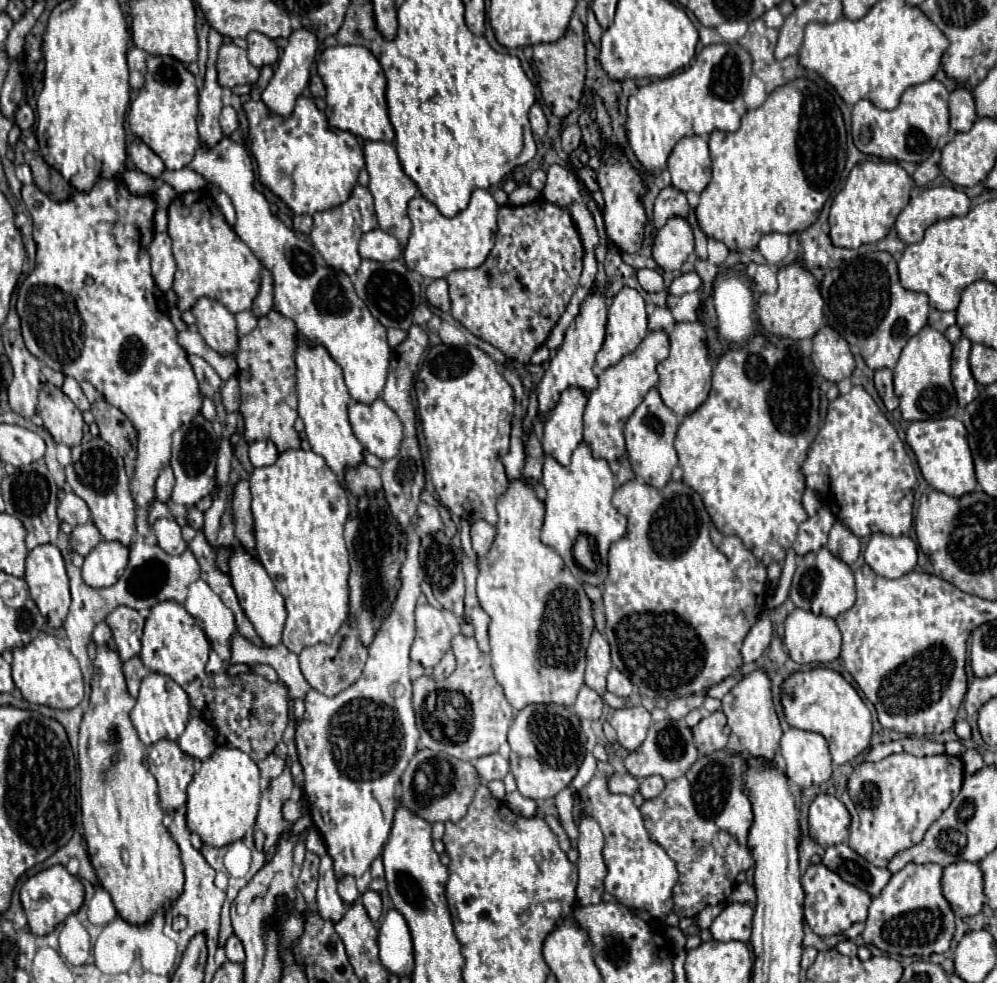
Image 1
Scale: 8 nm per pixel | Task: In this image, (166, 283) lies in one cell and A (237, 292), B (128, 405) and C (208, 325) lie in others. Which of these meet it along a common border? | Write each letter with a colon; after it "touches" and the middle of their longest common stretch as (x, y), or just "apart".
A: touches (174, 259)
B: touches (150, 266)
C: apart

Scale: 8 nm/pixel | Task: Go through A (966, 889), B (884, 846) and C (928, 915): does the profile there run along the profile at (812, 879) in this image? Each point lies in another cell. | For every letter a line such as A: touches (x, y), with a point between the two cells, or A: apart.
A: apart
B: apart
C: touches (868, 909)

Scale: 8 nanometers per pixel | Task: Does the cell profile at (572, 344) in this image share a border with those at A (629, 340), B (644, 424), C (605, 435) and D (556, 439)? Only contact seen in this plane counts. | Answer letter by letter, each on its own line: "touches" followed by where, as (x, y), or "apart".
A: touches (604, 334)
B: apart
C: touches (597, 384)
D: touches (561, 394)

